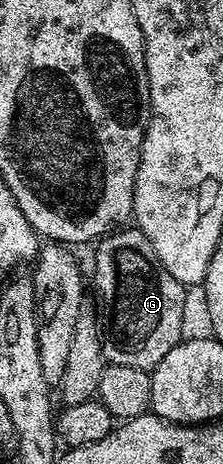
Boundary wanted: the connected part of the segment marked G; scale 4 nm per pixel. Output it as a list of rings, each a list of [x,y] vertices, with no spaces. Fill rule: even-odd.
[[[137,228],[119,229],[117,232],[111,233],[109,236],[103,237],[97,243],[98,251],[94,254],[94,290],[98,293],[98,302],[102,305],[100,309],[100,329],[102,332],[102,356],[107,363],[112,366],[127,366],[128,368],[140,368],[147,372],[153,371],[156,364],[160,364],[160,360],[164,360],[164,356],[168,356],[168,352],[172,352],[172,348],[177,342],[183,341],[182,321],[186,318],[186,294],[187,291],[176,280],[176,276],[171,276],[168,268],[164,268],[164,264],[160,264],[160,260],[156,256],[156,252],[152,252],[152,244],[148,244],[148,240],[137,230]]]

